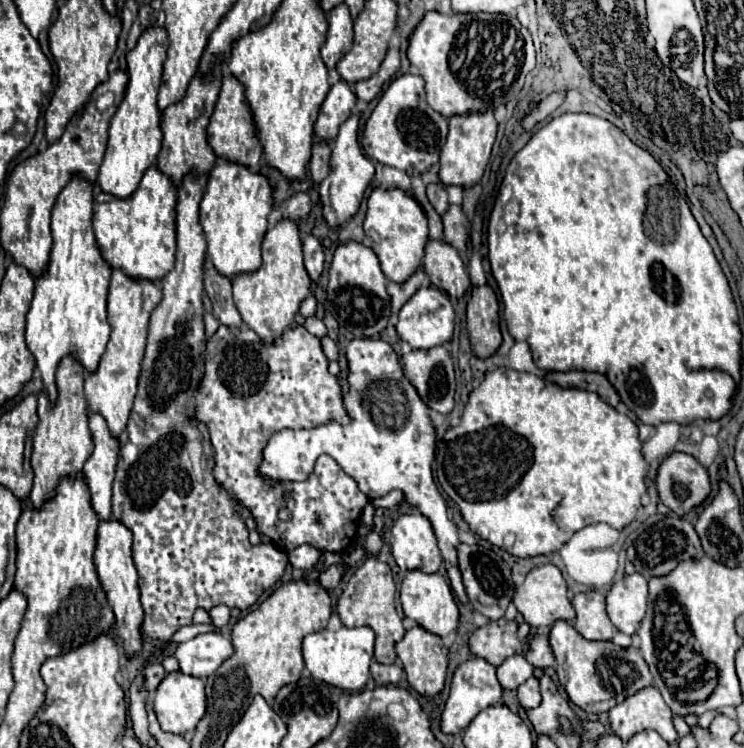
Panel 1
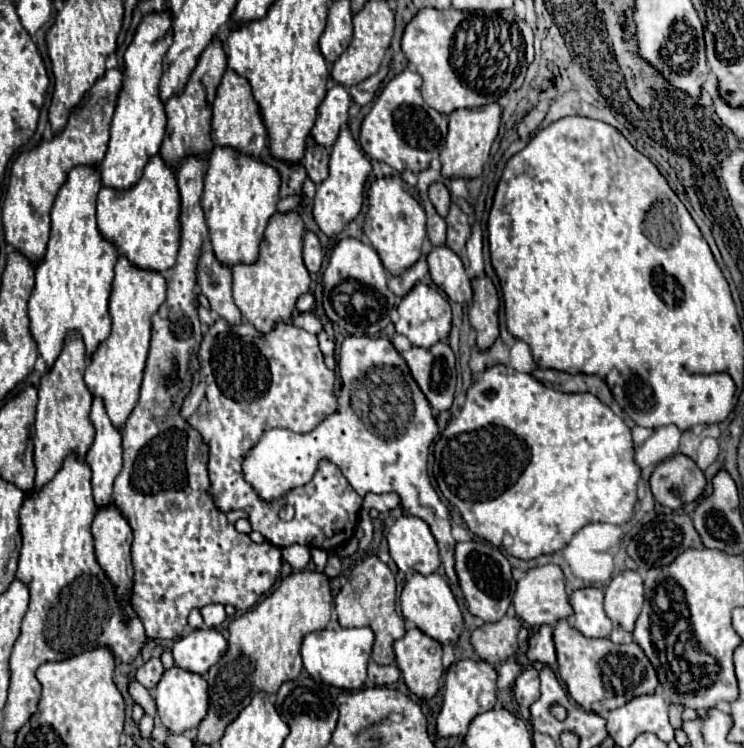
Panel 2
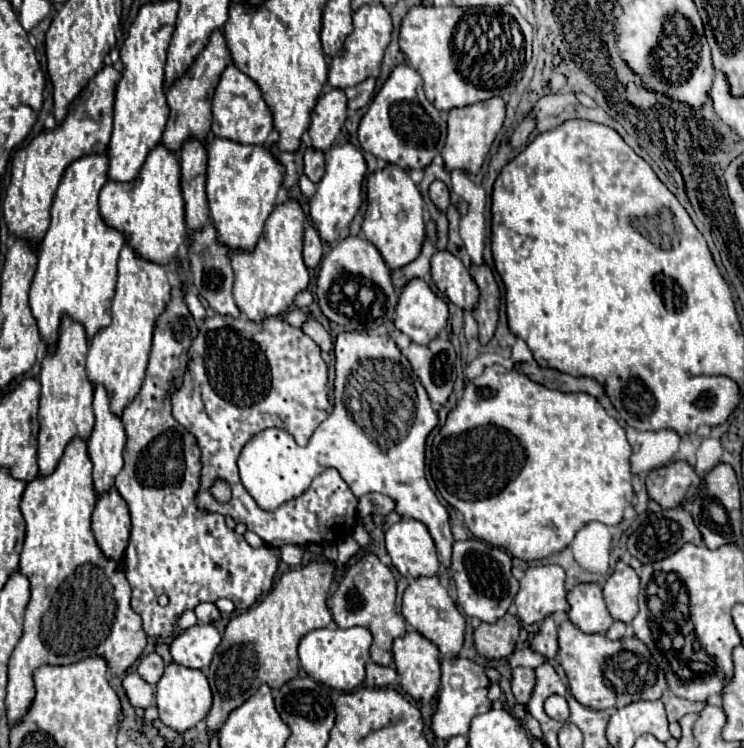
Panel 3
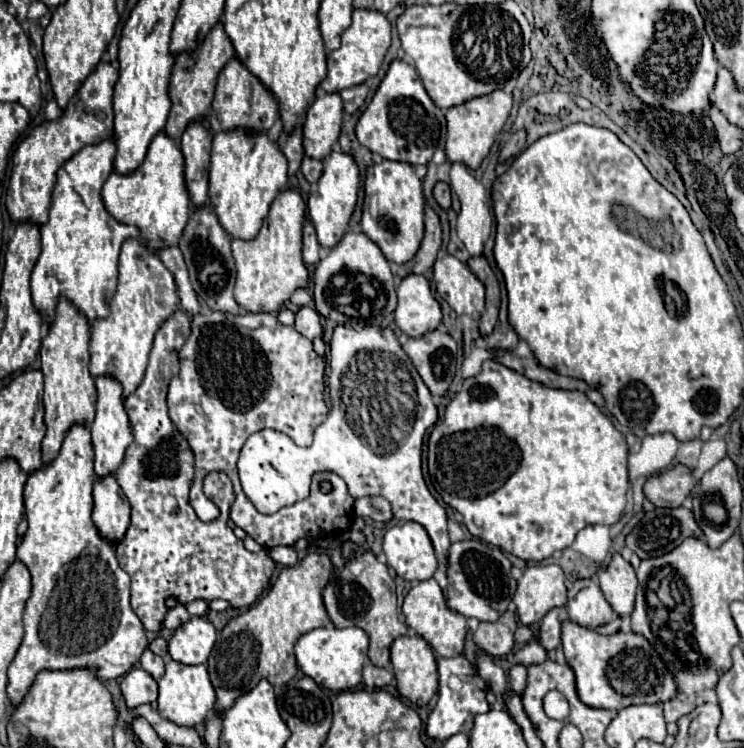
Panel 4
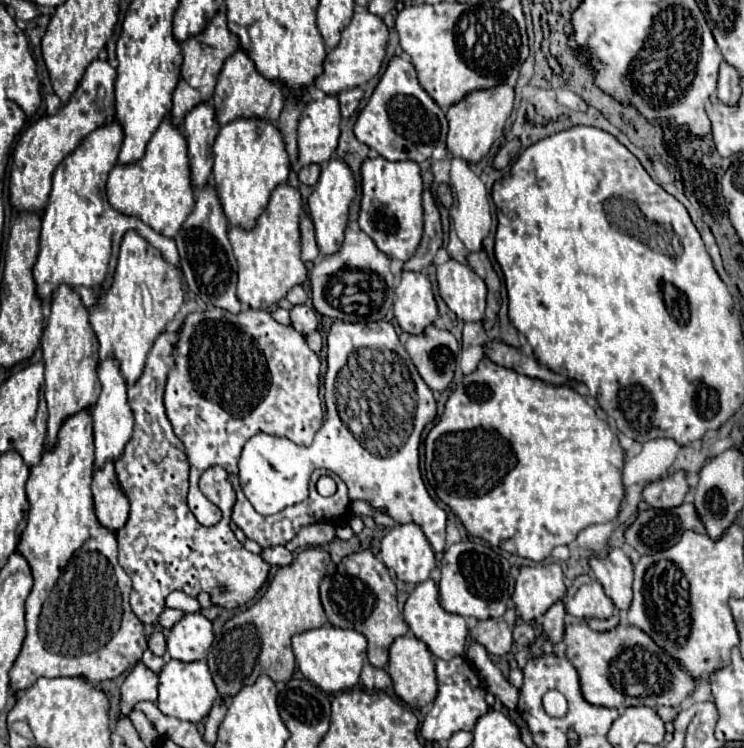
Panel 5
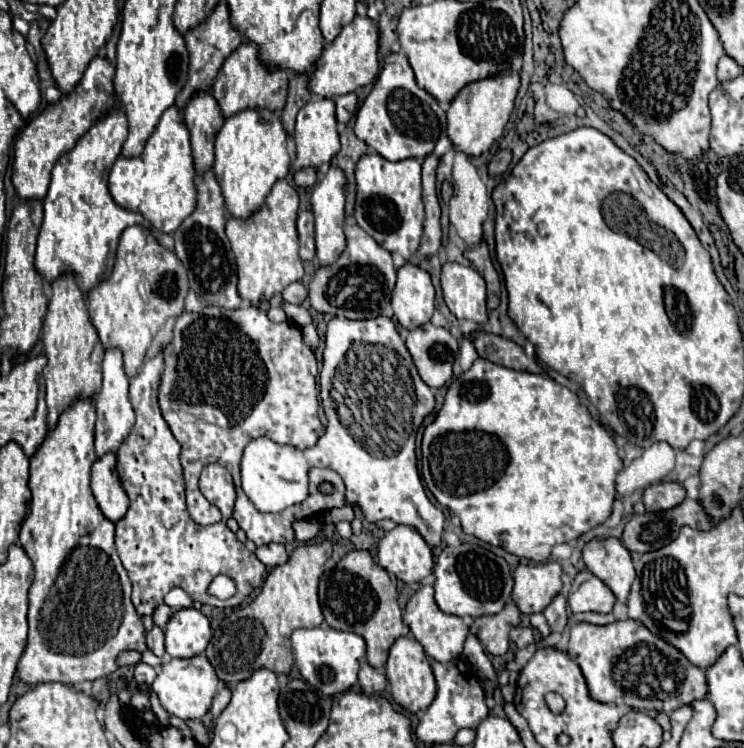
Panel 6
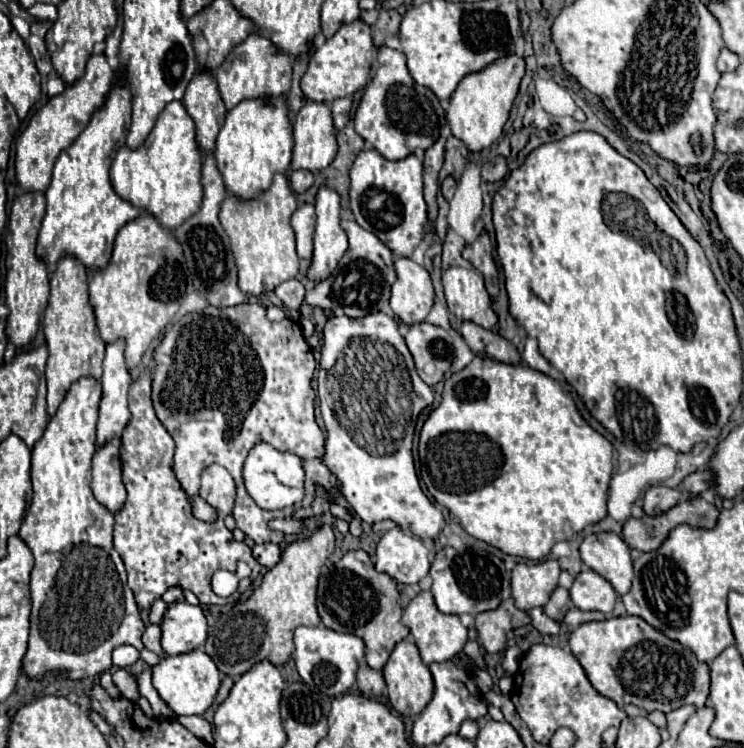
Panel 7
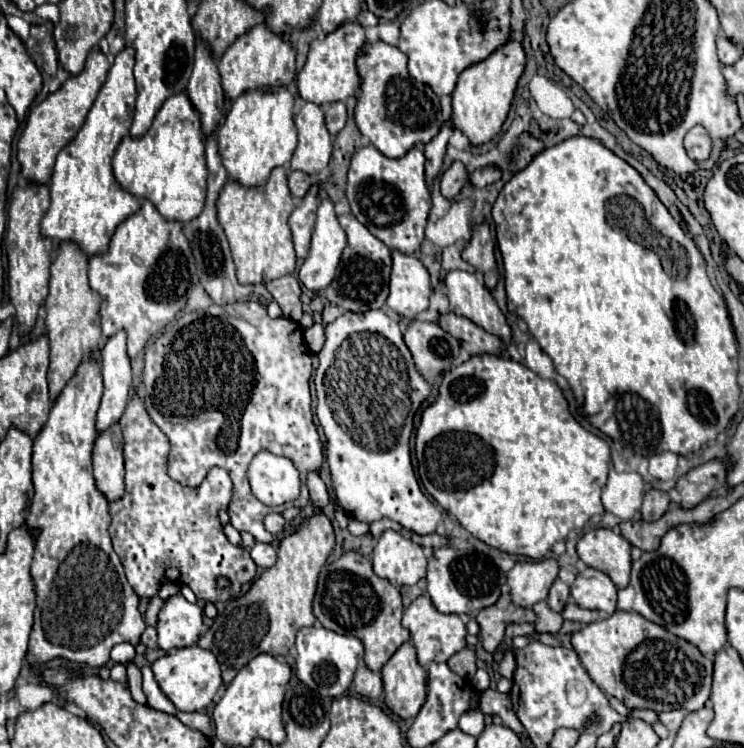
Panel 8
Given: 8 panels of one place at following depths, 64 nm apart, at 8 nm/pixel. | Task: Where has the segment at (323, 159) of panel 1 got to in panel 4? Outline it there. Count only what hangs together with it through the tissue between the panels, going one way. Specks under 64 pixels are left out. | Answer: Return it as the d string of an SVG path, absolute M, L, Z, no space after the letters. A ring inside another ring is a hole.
M304 158L304 162L302 162L302 174L304 174L306 182L314 186L320 180L320 174L322 174L322 162L314 160L314 158Z

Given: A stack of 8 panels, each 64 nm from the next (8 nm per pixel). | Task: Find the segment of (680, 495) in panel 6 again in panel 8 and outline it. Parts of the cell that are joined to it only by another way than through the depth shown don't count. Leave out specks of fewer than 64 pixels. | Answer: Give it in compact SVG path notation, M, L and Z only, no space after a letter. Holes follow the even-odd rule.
M648 490L644 496L644 504L640 508L642 520L644 522L654 522L656 518L660 518L666 510L670 508L670 498L666 492L660 490Z

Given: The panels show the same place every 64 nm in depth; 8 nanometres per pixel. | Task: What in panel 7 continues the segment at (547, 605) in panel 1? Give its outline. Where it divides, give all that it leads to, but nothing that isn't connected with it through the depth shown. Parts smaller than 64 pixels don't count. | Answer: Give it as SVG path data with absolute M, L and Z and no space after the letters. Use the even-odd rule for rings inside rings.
M554 558L516 564L510 578L516 608L530 612L534 606L544 606L558 586L558 574L560 568Z

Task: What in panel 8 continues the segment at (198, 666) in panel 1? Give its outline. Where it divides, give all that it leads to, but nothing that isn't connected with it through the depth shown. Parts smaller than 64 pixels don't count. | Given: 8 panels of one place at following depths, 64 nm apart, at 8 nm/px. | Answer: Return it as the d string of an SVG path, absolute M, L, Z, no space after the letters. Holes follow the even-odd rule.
M182 594L164 600L158 614L158 646L162 650L194 644L202 634L202 608L190 604Z

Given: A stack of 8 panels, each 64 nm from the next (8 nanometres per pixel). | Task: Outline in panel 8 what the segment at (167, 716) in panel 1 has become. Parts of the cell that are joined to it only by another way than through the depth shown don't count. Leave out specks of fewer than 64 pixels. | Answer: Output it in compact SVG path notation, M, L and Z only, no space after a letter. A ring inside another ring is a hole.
M196 644L160 656L152 664L152 670L154 670L156 682L160 684L162 692L174 702L174 706L178 710L184 710L184 712L204 710L208 704L212 704L216 690L222 686L220 664L218 664L216 656L210 650L204 650Z

